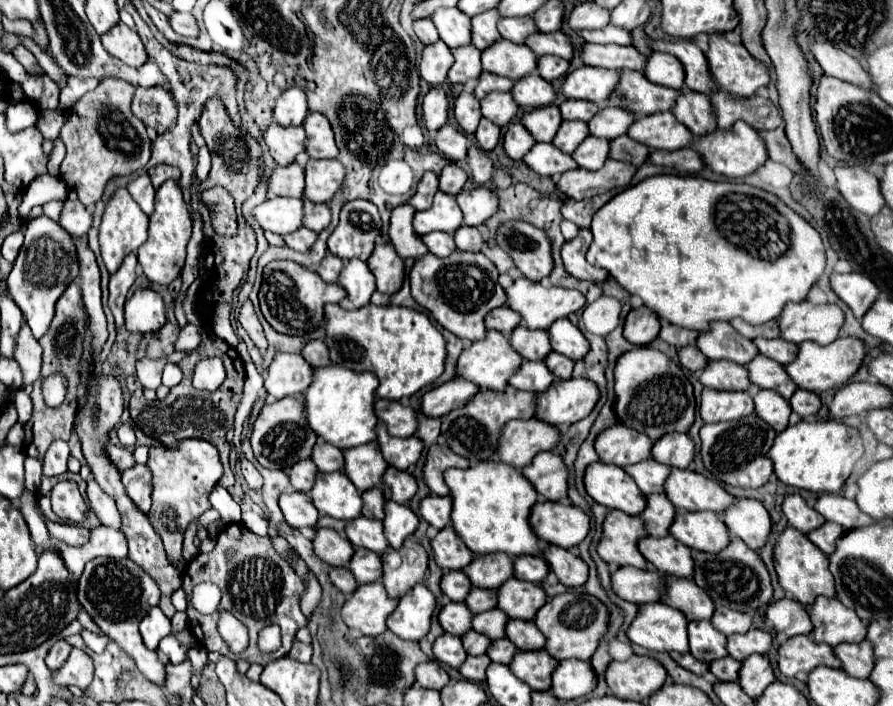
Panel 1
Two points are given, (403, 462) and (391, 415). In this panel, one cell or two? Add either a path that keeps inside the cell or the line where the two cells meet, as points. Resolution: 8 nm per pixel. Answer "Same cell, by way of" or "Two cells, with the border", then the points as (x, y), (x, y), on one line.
Two cells, with the border (379, 421), (383, 421), (387, 425), (388, 433), (390, 433), (390, 435), (393, 435), (394, 437), (406, 438), (412, 437), (412, 435), (416, 434)

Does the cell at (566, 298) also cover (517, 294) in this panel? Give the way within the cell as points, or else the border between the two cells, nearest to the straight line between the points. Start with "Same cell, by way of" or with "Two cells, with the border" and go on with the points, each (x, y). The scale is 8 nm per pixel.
Same cell, by way of (558, 296)

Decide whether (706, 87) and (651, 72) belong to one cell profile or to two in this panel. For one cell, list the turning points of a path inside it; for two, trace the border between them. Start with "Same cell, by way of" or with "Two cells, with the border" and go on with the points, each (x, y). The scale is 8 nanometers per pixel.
Two cells, with the border (653, 52), (670, 53), (670, 55), (676, 56), (677, 60), (681, 61), (681, 66), (684, 68), (685, 71), (685, 89)

